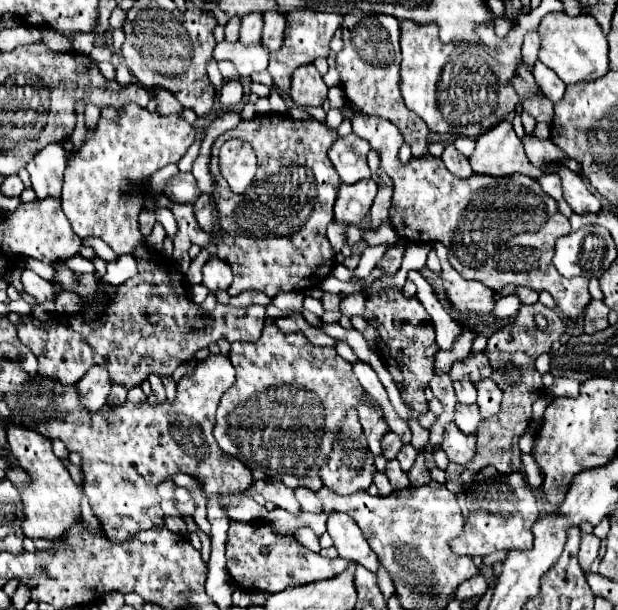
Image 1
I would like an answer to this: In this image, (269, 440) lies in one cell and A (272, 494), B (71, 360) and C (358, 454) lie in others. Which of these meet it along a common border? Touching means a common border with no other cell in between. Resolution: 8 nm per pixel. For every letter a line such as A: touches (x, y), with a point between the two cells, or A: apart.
A: touches (282, 482)
B: touches (251, 340)
C: touches (325, 460)

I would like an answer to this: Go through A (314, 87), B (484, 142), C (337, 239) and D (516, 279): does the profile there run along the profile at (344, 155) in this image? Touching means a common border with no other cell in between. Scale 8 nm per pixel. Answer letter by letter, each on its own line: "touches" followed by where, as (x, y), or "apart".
A: apart
B: apart
C: apart
D: touches (363, 139)

